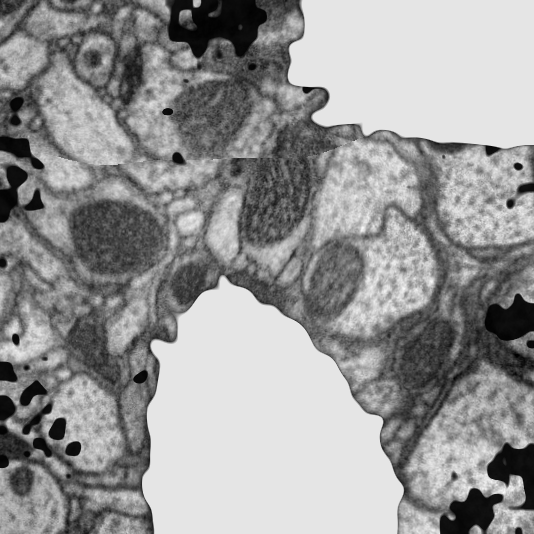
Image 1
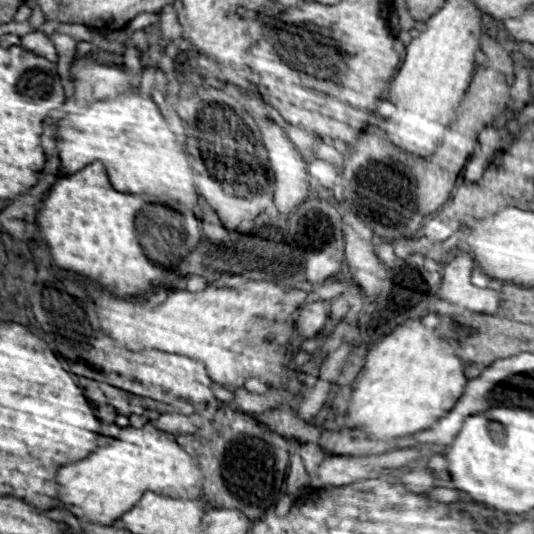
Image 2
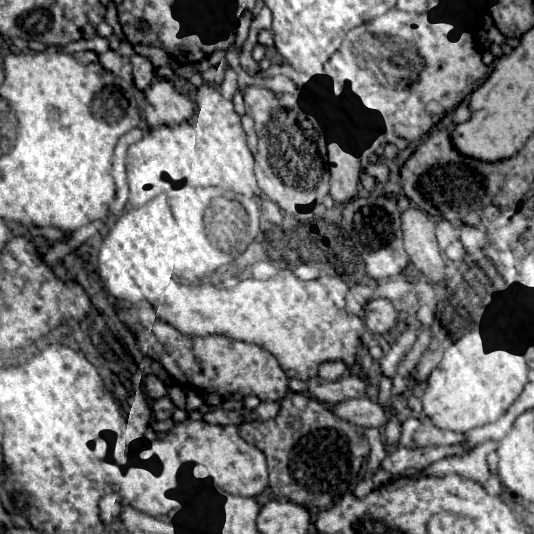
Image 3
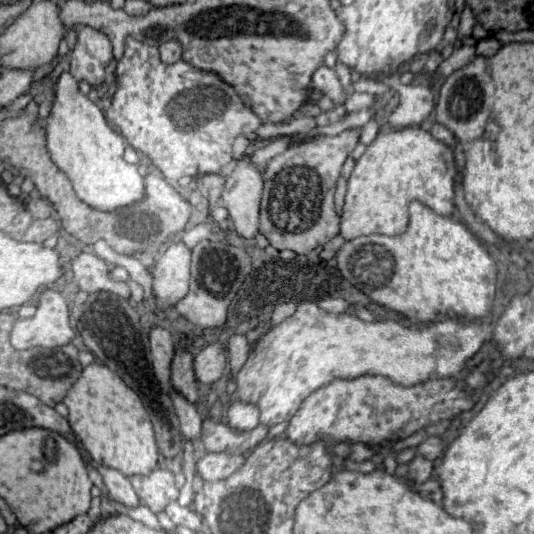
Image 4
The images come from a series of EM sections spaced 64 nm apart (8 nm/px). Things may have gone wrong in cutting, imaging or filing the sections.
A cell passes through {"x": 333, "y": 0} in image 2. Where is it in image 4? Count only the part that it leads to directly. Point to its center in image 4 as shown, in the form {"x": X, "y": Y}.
{"x": 167, "y": 53}

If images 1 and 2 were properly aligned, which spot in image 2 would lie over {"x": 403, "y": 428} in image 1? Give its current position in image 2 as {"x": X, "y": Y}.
{"x": 96, "y": 388}

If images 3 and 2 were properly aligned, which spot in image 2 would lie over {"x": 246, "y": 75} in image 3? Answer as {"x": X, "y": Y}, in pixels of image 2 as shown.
{"x": 163, "y": 73}

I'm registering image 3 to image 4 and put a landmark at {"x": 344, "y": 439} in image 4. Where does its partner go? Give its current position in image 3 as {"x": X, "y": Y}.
{"x": 232, "y": 395}

